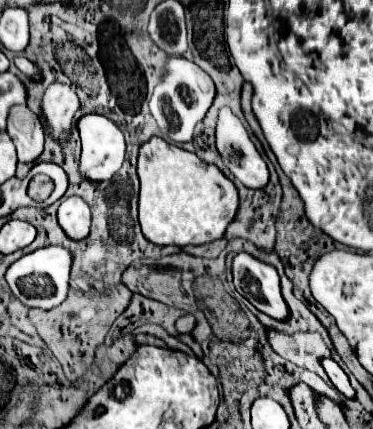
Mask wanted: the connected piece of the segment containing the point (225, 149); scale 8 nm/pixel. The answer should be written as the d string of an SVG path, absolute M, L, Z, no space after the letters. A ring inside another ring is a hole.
M223 107L217 121L217 149L223 157L223 163L237 179L259 179L259 187L265 187L269 181L267 163L257 153L253 141L249 139L243 123L231 113L229 107Z

